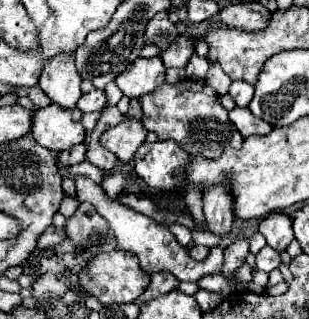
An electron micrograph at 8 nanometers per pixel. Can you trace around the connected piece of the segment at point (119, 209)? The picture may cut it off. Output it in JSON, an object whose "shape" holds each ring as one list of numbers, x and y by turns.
{"shape":[[76,178,76,190,78,190,78,200,90,202,96,208,96,212,102,214,102,218,108,222,112,234,116,236,118,248,136,254,138,260,140,260,140,266,148,274,154,274,154,272,170,272,176,278,180,278,182,282,198,282,198,278,204,276,204,274,218,274,220,272,222,258,224,258,222,246,214,246,210,250,210,254,208,254,206,260,194,262,188,256,188,250,178,244,178,240,174,238,174,234,166,226,162,226,162,224,154,222,152,218,148,218,144,214,138,214,138,212,134,212,134,210,118,204,116,200,108,198,104,194,104,190,96,182,92,182,90,178]]}

